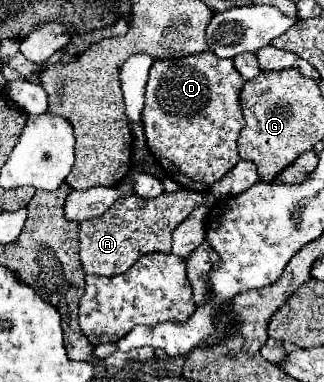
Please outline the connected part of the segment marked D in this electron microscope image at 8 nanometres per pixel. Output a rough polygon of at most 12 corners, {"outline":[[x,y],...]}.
{"outline":[[232,59],[154,61],[142,123],[166,177],[208,191],[238,161]]}

